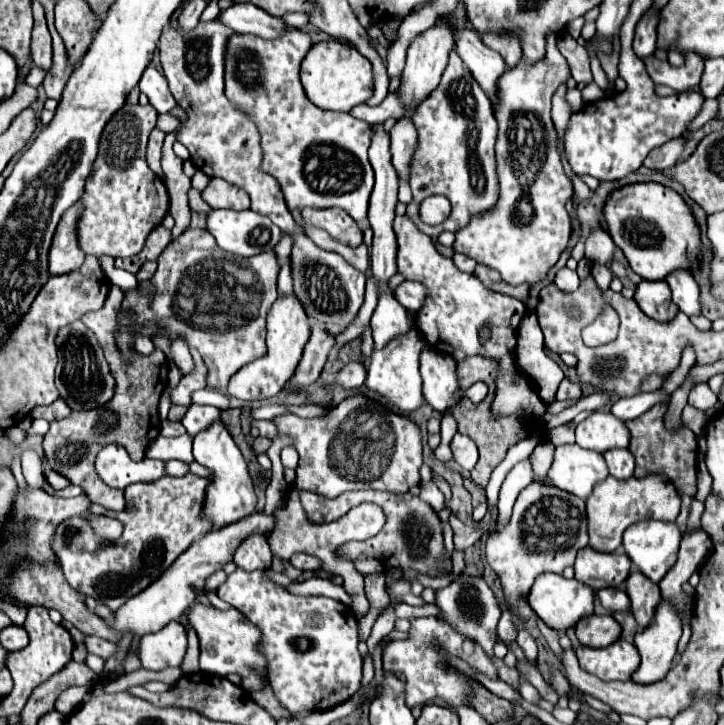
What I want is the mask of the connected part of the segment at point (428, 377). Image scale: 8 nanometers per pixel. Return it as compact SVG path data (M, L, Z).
M426 346L420 354L420 374L422 374L422 394L424 400L438 412L444 412L448 408L452 408L454 404L460 402L462 398L462 390L458 386L458 376L456 376L456 362L450 354L440 354L438 350L434 350L432 346Z

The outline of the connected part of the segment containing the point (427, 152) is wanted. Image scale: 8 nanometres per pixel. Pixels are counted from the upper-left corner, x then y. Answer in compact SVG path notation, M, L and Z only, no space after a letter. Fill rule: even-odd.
M450 56L444 80L416 108L412 122L418 130L418 146L410 162L412 202L406 208L406 216L416 228L428 236L440 236L444 230L462 230L476 214L494 210L500 196L494 156L498 124L492 112L492 102L480 90L472 74L468 74L460 56ZM432 194L442 194L452 202L450 218L438 226L428 226L418 216L420 202Z

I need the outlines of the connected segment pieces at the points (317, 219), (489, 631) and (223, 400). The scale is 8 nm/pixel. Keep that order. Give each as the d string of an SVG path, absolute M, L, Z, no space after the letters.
M340 208L302 210L300 214L308 226L316 226L316 228L326 230L334 240L338 240L342 244L348 244L348 246L360 246L362 244L362 230Z
M460 574L458 578L454 578L446 588L438 590L438 598L436 598L438 608L442 610L442 618L452 624L456 630L460 630L462 634L474 638L484 650L486 654L494 660L494 664L498 666L500 678L504 682L508 682L514 690L518 690L518 672L516 670L508 670L504 660L496 658L492 648L494 648L494 634L496 634L496 624L500 620L500 608L496 606L496 598L494 592L490 590L490 586L482 580L482 576L468 576L468 574Z
M204 388L204 390L198 390L196 392L196 402L200 404L212 404L220 410L228 410L230 408L230 398L218 390L210 390L210 388Z

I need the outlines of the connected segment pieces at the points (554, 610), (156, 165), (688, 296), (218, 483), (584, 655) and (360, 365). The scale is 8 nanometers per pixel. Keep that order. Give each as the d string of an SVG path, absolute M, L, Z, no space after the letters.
M542 574L536 578L534 586L530 588L528 604L546 626L554 630L568 630L576 626L576 622L582 616L590 616L594 612L594 592L590 586L584 586L578 580L566 580L564 576L556 574Z
M154 128L154 130L152 130L152 134L150 134L148 152L146 152L148 166L150 166L150 170L152 170L152 172L154 172L158 178L162 178L162 176L164 176L164 174L162 174L162 168L160 168L160 156L162 156L162 144L164 144L164 136L166 136L166 132L162 132L162 130Z
M674 270L666 276L666 282L672 288L674 304L688 316L700 314L700 290L690 274L690 270Z
M220 420L212 422L206 430L194 436L194 460L214 472L210 476L212 484L206 490L206 504L204 504L204 514L212 520L212 528L222 528L230 522L250 516L256 510L256 494L252 478L248 474L246 460L242 458L238 446L234 444L232 436L228 434L226 426Z
M622 638L606 648L580 646L576 656L582 670L598 676L604 682L628 680L638 666L636 646Z
M350 362L338 374L338 384L344 388L358 388L366 380L366 364L364 362Z

